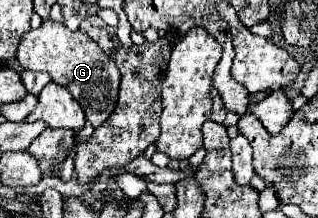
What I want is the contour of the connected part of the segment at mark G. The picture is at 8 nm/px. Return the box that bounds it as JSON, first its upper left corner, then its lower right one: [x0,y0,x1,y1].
[17,20,121,128]

